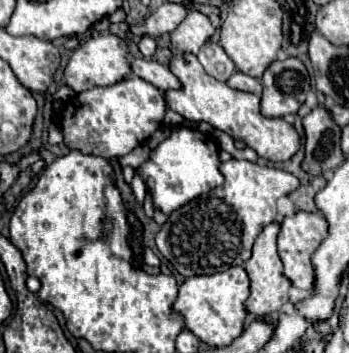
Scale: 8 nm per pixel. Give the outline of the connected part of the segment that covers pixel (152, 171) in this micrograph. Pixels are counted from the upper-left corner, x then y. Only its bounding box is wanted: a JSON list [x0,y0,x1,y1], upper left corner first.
[135,124,223,214]

